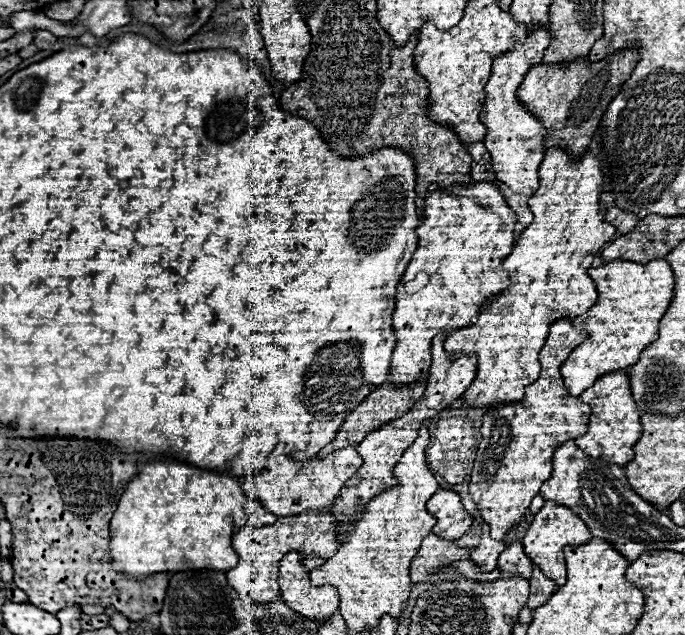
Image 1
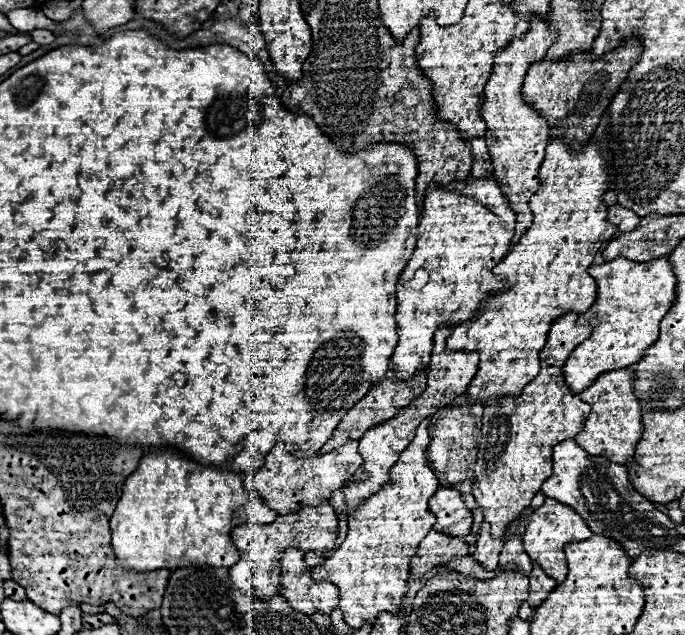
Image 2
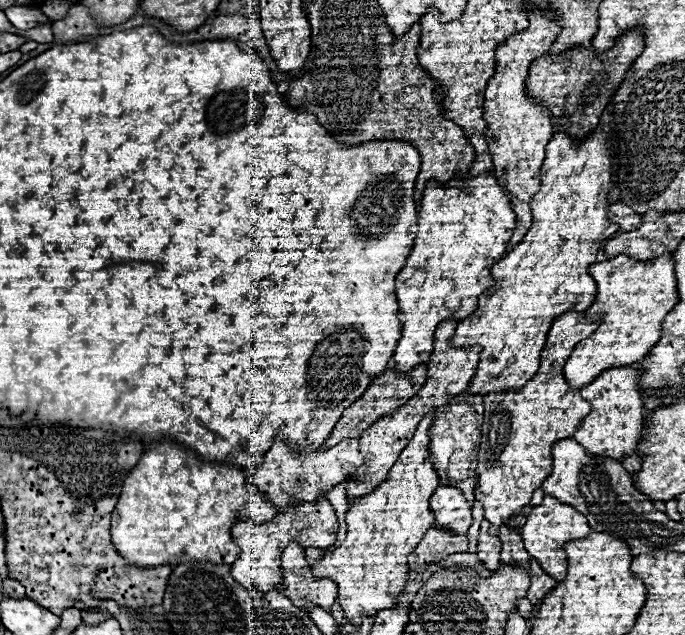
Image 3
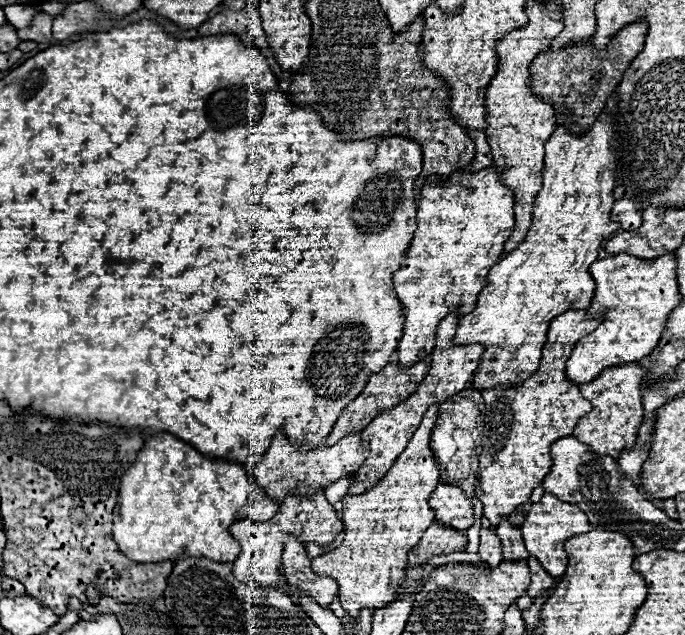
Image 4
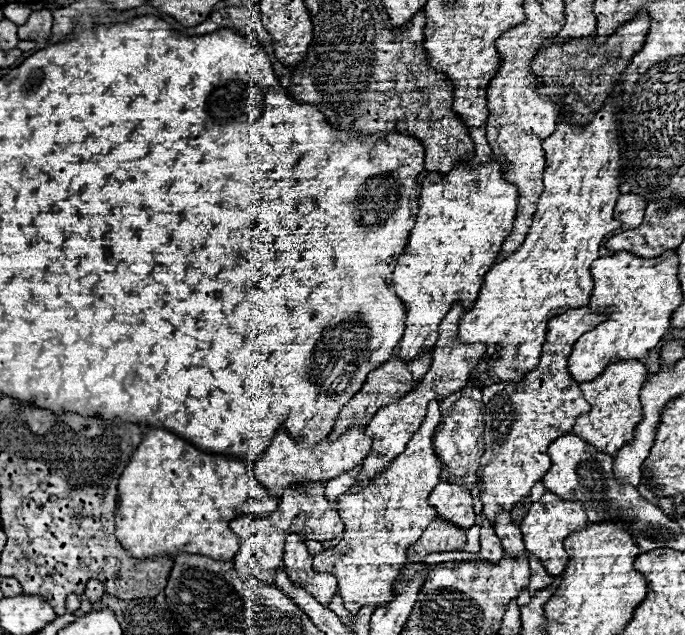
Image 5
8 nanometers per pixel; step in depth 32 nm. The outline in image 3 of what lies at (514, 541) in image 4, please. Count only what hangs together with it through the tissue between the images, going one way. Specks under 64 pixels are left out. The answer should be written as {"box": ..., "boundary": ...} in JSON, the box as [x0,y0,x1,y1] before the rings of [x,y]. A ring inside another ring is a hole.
{"box":[500,526,530,568],"boundary":[[[504,526],[500,528],[500,540],[502,540],[502,552],[500,552],[502,564],[520,564],[520,568],[530,568],[530,556],[524,550],[520,534]]]}

